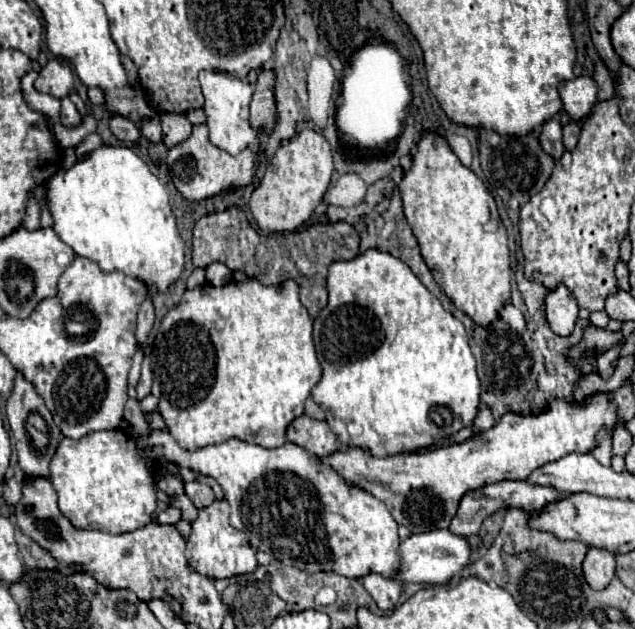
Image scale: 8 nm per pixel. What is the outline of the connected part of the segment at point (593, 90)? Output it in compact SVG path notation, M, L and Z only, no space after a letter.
M579 76L575 80L567 80L559 84L559 96L563 100L563 106L567 114L575 120L589 116L589 112L597 104L597 92L599 86L589 76Z

